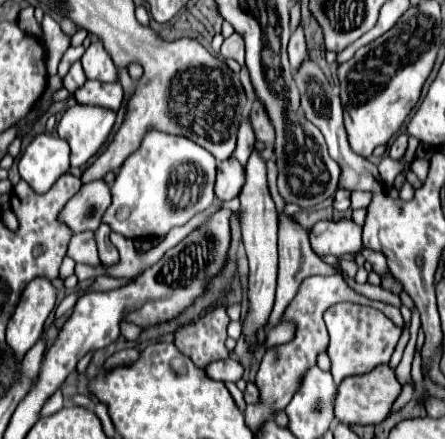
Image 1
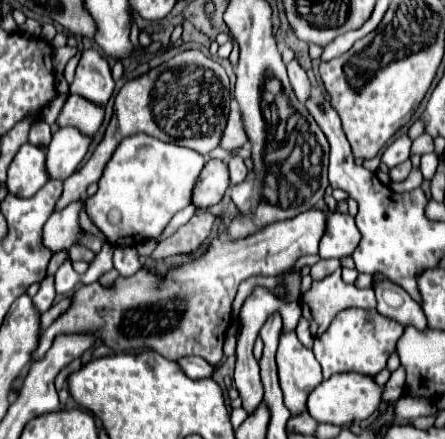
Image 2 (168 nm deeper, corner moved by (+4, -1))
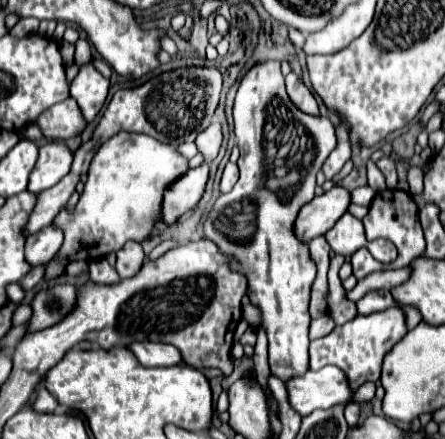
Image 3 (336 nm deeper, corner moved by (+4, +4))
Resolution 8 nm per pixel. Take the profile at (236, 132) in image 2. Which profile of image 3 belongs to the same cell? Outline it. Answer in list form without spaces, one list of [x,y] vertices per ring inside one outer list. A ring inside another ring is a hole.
[[[212,121],[210,127],[206,131],[202,131],[198,137],[196,137],[196,147],[198,147],[198,153],[204,157],[204,163],[210,163],[218,151],[220,151],[220,143],[222,143],[222,131],[220,131],[220,123],[218,121]]]

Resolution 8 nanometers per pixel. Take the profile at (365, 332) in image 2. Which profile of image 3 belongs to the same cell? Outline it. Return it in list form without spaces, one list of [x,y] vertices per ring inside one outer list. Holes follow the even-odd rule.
[[[390,307],[386,311],[376,311],[370,315],[358,315],[354,321],[336,327],[330,335],[314,339],[310,343],[310,363],[308,369],[318,371],[324,365],[336,365],[346,373],[350,389],[356,391],[366,381],[378,381],[382,369],[382,357],[408,333],[406,315],[400,307]]]

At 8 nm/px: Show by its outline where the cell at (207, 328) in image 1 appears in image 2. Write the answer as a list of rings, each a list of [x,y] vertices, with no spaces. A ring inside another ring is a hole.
[[[308,210],[296,218],[268,224],[268,228],[242,240],[214,240],[204,256],[174,268],[164,280],[140,270],[136,276],[118,278],[112,288],[102,288],[98,282],[90,286],[82,284],[74,294],[70,310],[40,334],[40,346],[32,358],[42,358],[58,334],[94,332],[116,352],[152,348],[168,360],[200,356],[216,366],[224,356],[222,342],[226,328],[230,326],[230,304],[238,284],[250,276],[276,276],[282,270],[292,268],[298,258],[318,254],[324,226],[326,214]]]

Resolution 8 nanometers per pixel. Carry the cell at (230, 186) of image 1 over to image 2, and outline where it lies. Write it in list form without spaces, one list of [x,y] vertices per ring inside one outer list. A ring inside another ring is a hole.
[[[208,160],[194,188],[194,206],[210,208],[218,204],[230,188],[228,164],[222,160]]]

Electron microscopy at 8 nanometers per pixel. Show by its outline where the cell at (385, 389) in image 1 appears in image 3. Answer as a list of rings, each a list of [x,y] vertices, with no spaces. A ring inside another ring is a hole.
[[[322,367],[318,371],[306,371],[304,375],[292,377],[286,383],[290,405],[302,415],[310,415],[316,409],[328,409],[332,405],[346,405],[352,401],[346,375],[338,367]]]

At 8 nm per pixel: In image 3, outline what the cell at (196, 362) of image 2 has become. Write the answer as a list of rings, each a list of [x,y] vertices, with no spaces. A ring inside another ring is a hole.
[[[134,341],[134,343],[128,345],[128,349],[134,353],[134,357],[144,367],[172,367],[172,365],[182,363],[180,351],[174,345]]]

